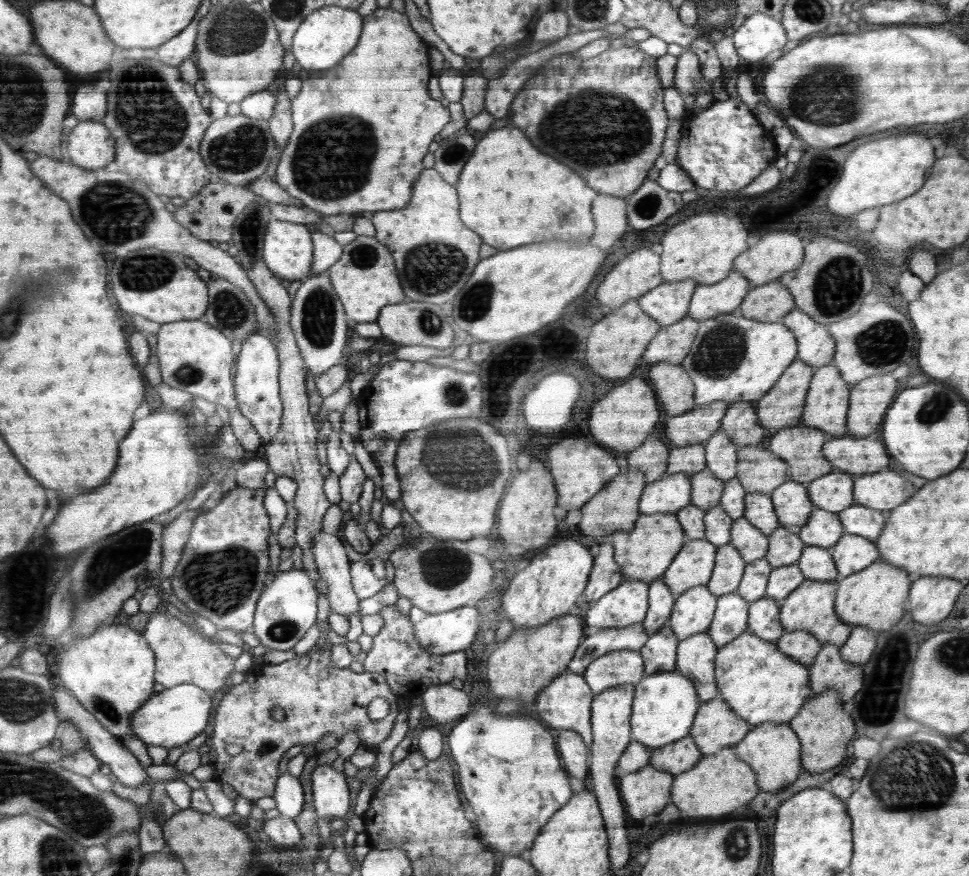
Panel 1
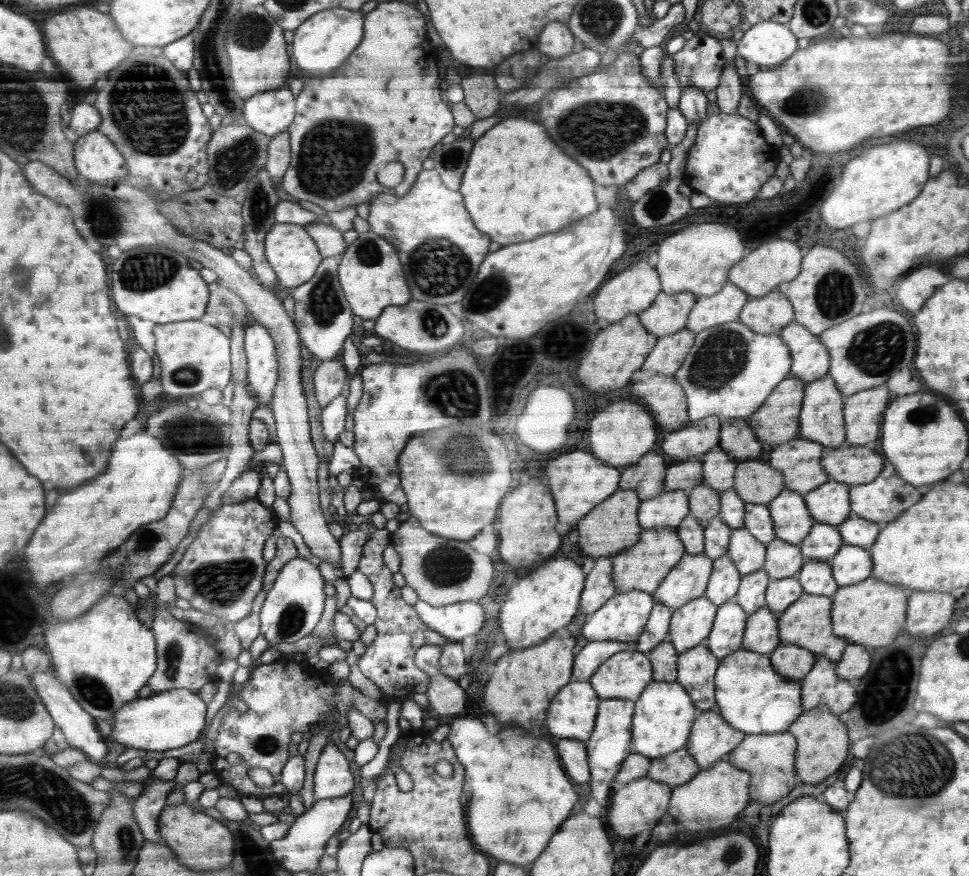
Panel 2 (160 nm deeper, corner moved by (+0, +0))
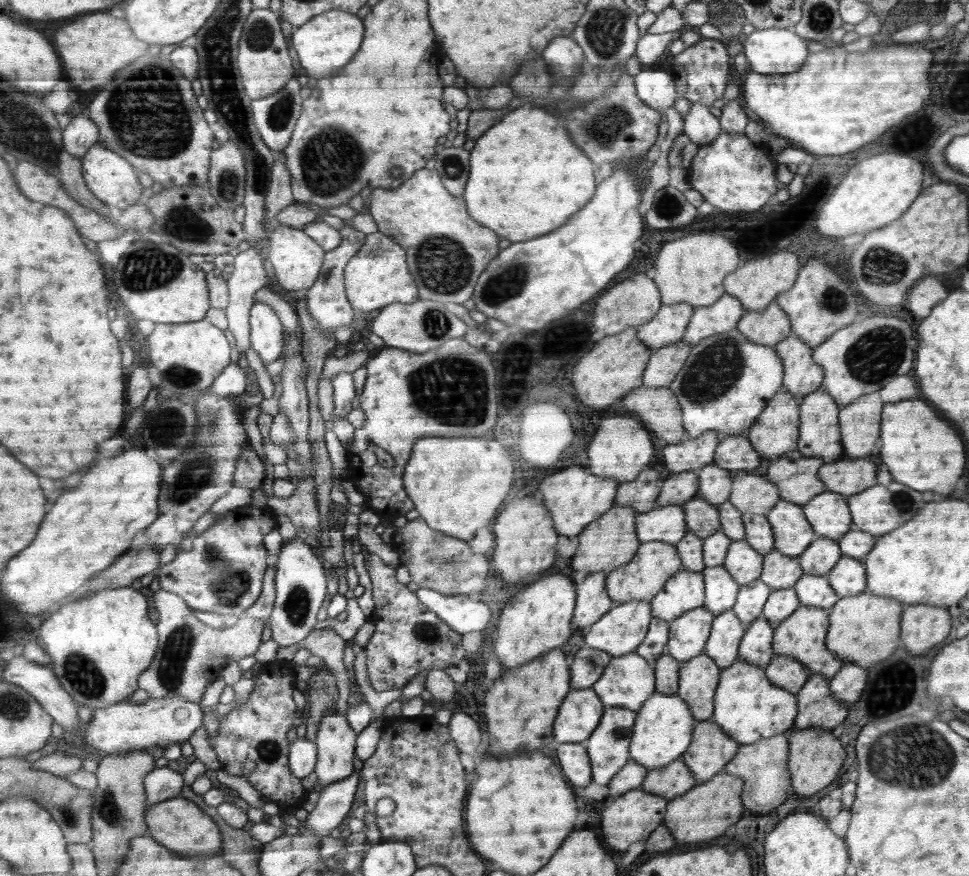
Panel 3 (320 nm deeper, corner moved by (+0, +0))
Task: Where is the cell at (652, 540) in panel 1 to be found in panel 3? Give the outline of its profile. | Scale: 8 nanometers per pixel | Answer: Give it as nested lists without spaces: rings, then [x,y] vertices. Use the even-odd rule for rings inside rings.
[[[661,540],[644,542],[630,563],[619,566],[607,574],[607,592],[614,604],[624,604],[630,600],[651,601],[663,590],[667,580],[671,579],[681,569],[682,564],[683,561],[674,544]]]

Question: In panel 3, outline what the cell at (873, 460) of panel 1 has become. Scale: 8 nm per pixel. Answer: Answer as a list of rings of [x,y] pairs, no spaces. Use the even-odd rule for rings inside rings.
[[[845,459],[828,464],[819,471],[826,490],[838,492],[846,499],[874,486],[877,481],[876,464],[870,459]]]

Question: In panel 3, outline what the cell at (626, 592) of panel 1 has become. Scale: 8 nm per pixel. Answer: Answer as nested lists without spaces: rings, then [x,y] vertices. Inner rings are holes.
[[[630,600],[624,604],[614,604],[603,618],[584,631],[585,647],[602,650],[610,657],[616,658],[635,653],[647,635],[652,619],[653,608],[648,600]]]

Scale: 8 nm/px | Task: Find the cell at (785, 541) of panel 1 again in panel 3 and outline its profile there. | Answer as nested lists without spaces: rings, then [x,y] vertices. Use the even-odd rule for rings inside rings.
[[[776,549],[766,554],[759,579],[772,590],[792,588],[803,575],[799,557],[786,556]]]

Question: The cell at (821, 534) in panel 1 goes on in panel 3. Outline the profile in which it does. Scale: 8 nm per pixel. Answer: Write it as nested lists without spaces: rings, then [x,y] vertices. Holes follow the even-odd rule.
[[[817,536],[815,542],[798,557],[803,574],[812,572],[825,576],[834,568],[842,555],[837,541]]]

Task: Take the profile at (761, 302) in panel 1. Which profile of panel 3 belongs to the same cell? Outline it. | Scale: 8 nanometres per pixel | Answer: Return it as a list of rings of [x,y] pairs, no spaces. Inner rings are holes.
[[[774,301],[762,312],[746,311],[737,324],[737,331],[754,344],[775,347],[792,333],[791,318]]]

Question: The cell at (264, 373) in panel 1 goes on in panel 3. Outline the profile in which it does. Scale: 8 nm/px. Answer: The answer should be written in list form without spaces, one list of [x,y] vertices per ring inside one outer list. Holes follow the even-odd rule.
[[[255,301],[249,316],[251,348],[264,364],[274,362],[282,354],[282,324],[270,305]]]

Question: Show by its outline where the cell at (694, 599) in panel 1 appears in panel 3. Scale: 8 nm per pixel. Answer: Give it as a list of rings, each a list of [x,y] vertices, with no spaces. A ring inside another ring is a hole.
[[[704,604],[670,621],[665,654],[681,664],[703,655],[706,641],[711,636],[714,620],[715,613]]]

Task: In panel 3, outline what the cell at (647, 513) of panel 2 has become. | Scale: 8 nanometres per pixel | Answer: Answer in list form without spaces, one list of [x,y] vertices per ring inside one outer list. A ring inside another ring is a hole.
[[[673,504],[672,506],[657,506],[650,512],[638,514],[636,528],[638,528],[638,537],[641,544],[644,542],[661,540],[662,542],[669,542],[670,544],[675,545],[688,533],[686,511],[680,504]]]

